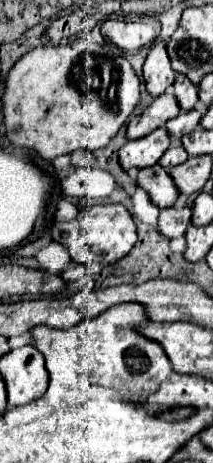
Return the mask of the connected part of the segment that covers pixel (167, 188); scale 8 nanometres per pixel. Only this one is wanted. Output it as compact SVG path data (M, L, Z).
M160 164L142 168L138 172L138 186L148 192L150 200L158 208L170 208L180 198L180 192L178 192L172 176Z

